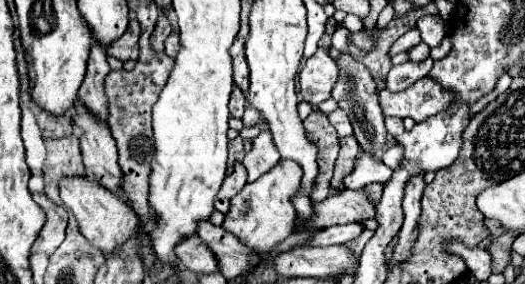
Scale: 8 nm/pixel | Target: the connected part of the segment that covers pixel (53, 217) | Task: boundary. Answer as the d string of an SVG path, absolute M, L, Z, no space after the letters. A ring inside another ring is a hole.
M33 193L33 199L45 211L47 219L45 219L45 225L39 231L39 239L33 243L31 251L33 253L43 251L43 253L51 255L63 243L63 239L65 239L65 227L67 227L69 213L67 213L67 209L59 207L57 203L53 203L47 195Z

